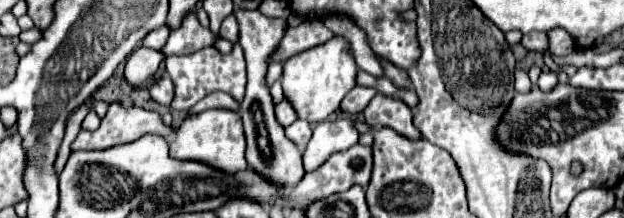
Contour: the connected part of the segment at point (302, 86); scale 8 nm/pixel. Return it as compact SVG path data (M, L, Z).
M334 35L330 41L286 59L280 81L284 87L284 97L294 105L298 117L310 123L320 123L326 121L328 115L340 107L346 93L356 87L358 71L360 69L354 61L350 43L344 37Z

